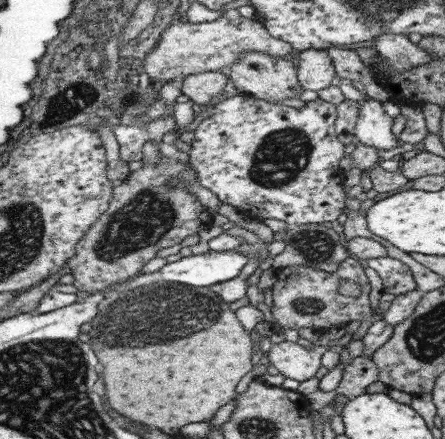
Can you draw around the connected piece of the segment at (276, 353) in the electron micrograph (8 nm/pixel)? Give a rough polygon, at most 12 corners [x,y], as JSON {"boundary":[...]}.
{"boundary":[[296,342],[272,344],[264,353],[285,378],[314,377],[327,346]]}

